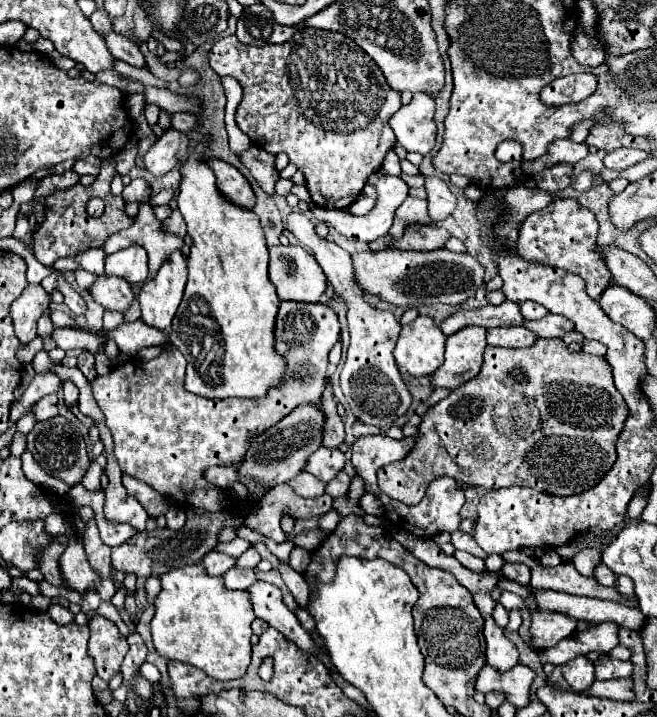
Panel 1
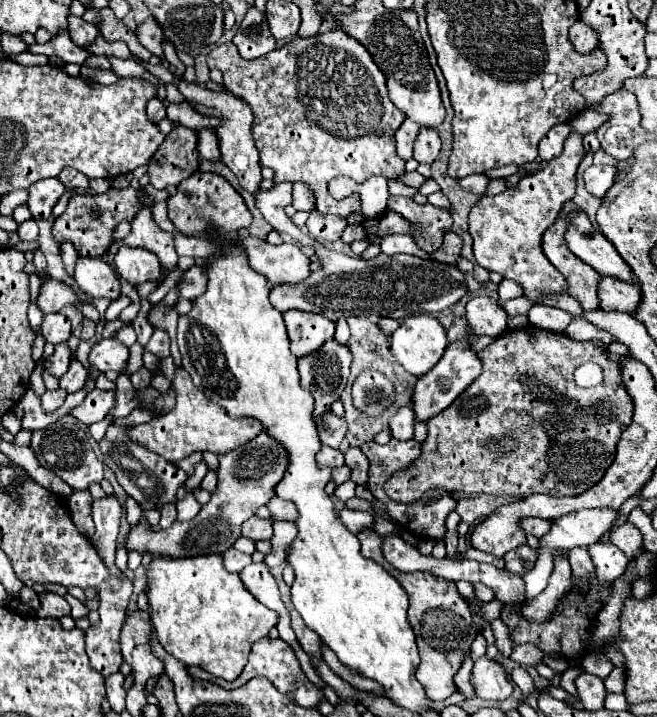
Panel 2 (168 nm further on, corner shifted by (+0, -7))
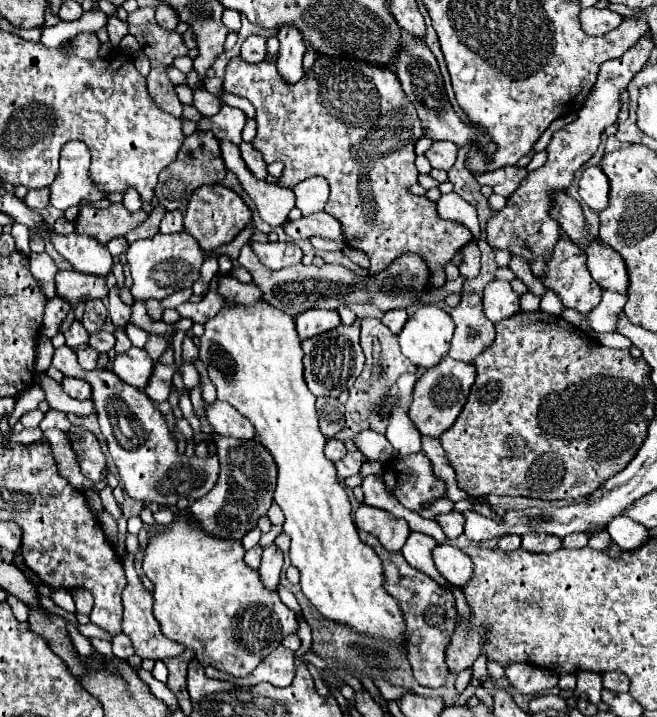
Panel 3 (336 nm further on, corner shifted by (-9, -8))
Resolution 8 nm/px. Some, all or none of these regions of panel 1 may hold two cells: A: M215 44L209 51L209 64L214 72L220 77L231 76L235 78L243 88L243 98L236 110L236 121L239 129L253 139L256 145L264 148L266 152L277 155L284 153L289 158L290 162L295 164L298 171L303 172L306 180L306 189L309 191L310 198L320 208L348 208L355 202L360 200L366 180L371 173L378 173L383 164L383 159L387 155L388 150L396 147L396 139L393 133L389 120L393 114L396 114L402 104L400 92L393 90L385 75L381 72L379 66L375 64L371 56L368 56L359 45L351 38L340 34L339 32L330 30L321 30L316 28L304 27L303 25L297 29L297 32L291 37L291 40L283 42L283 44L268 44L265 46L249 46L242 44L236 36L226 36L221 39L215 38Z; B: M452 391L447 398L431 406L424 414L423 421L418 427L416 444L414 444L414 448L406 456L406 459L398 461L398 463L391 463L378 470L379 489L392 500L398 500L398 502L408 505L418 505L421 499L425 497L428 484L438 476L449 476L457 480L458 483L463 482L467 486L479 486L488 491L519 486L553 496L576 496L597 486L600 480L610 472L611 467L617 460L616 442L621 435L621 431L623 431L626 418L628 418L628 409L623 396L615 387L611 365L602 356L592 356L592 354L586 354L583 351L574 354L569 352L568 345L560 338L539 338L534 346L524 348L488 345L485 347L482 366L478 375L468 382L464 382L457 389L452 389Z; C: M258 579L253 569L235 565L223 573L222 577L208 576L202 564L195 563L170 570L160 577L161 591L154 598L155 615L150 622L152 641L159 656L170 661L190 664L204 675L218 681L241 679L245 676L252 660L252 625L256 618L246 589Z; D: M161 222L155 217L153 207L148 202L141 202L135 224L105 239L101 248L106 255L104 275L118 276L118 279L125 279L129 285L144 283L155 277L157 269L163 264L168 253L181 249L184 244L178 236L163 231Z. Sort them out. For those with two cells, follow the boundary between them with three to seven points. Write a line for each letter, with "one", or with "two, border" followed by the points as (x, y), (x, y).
A: one
B: one
C: two, border (222, 577), (221, 579), (225, 587), (245, 591)
D: two, border (106, 255), (138, 243), (147, 254), (146, 280)

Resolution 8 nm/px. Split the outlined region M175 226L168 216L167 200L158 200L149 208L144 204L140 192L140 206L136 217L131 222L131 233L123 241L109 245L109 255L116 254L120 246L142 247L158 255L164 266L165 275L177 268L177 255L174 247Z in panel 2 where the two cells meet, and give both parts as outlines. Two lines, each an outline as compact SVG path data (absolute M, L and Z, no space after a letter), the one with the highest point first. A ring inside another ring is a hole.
M140 192L139 211L131 222L131 233L120 243L114 242L109 245L109 255L116 254L121 245L142 247L160 257L165 275L167 275L177 268L177 260L180 257L174 247L174 239L174 233L163 231L159 226L156 226L154 219L152 219L151 208L144 204L144 196Z
M158 200L158 203L153 204L151 213L156 226L159 226L163 231L176 234L175 226L173 226L173 223L168 216L167 200Z

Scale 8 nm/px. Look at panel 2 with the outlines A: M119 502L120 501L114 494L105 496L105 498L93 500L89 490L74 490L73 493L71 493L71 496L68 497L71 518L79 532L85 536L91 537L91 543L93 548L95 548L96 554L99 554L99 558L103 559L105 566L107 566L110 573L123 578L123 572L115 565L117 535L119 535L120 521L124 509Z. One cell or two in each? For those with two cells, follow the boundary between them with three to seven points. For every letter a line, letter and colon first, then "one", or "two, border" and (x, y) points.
A: two, border (94, 500), (91, 503), (91, 516), (95, 529), (91, 536)

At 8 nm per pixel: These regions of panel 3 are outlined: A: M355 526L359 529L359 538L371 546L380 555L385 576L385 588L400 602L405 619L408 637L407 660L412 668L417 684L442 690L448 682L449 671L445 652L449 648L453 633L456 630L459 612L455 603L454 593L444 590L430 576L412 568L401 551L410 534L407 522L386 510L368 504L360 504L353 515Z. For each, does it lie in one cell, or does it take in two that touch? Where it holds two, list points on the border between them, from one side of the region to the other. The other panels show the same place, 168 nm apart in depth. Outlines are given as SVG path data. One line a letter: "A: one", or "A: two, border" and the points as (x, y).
A: two, border (359, 531), (371, 533), (388, 551), (400, 553)

